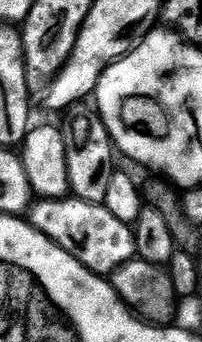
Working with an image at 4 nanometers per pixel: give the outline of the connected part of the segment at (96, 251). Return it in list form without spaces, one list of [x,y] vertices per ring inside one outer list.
[[[75,197],[36,201],[30,208],[30,222],[45,237],[66,249],[70,257],[101,277],[111,276],[112,272],[137,254],[133,228],[114,217],[99,203],[87,203]]]

